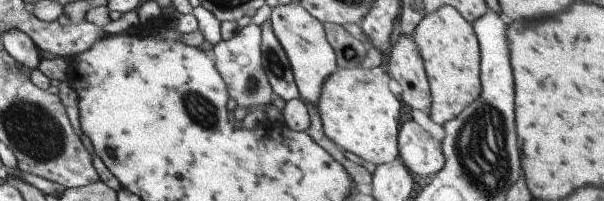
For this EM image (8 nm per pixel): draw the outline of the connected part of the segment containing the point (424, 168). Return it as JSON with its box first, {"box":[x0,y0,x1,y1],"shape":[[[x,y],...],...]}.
{"box":[398,121,445,177],"shape":[[[414,121],[405,122],[398,133],[399,157],[413,176],[428,177],[445,166],[442,142]]]}

